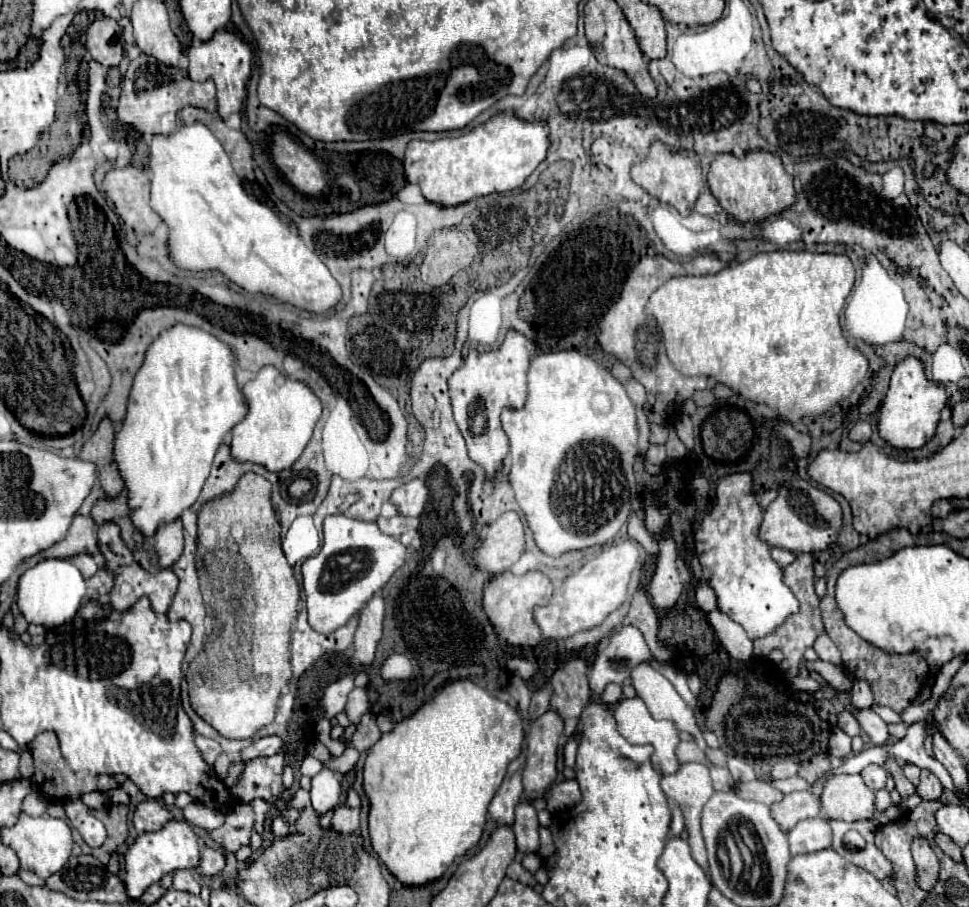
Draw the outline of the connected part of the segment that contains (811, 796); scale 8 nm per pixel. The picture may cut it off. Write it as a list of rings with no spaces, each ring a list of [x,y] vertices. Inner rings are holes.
[[[817,782],[813,788],[807,788],[803,792],[791,792],[783,796],[777,804],[771,804],[773,820],[777,820],[783,834],[787,834],[799,820],[813,818],[821,814],[821,792],[825,782]]]

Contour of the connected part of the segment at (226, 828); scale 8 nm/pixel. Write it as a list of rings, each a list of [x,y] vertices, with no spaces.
[[[235,804],[233,812],[227,816],[225,824],[211,832],[211,838],[215,842],[219,842],[225,850],[237,852],[241,846],[249,844],[253,820],[255,820],[255,814],[253,814],[251,804]]]

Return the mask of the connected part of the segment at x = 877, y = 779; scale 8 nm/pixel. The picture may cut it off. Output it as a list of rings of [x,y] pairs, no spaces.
[[[869,764],[863,772],[861,772],[861,778],[865,780],[865,784],[877,792],[881,788],[885,788],[885,782],[887,782],[887,770],[879,764]]]

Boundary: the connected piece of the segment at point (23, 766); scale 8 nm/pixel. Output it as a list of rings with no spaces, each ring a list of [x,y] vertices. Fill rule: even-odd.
[[[25,750],[19,754],[21,760],[19,760],[19,770],[21,770],[21,776],[23,778],[31,778],[33,776],[33,758],[31,758],[31,752]]]

